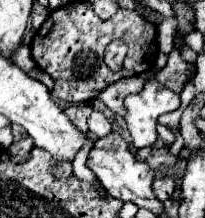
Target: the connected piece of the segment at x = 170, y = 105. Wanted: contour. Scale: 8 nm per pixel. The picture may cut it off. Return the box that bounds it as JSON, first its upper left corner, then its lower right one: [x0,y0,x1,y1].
[124,80,180,148]

